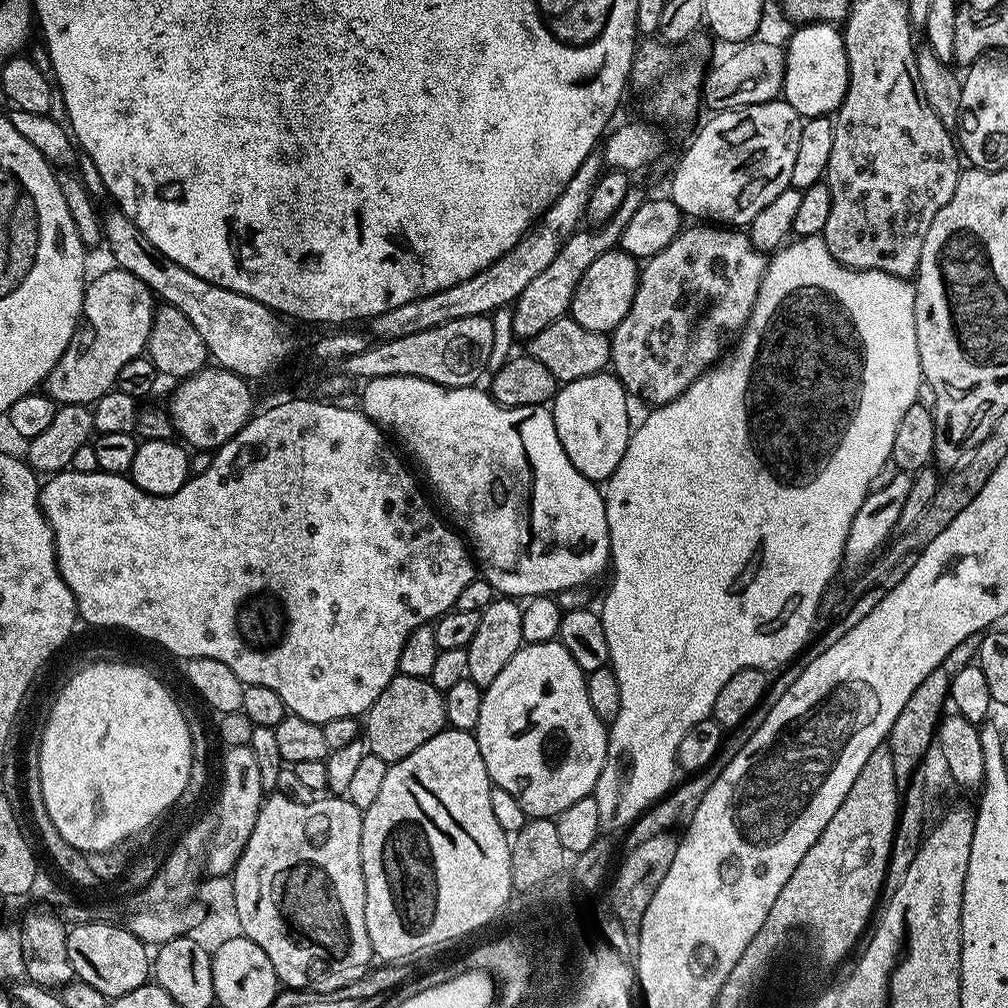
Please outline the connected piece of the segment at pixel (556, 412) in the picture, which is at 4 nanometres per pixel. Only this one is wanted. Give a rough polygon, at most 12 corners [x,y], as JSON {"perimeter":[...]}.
{"perimeter":[[605,370],[550,404],[558,442],[586,479],[626,454],[629,393]]}

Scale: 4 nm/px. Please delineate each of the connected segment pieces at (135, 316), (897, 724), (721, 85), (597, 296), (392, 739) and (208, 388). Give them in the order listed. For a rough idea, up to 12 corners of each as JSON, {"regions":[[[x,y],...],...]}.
{"regions":[[[115,266],[42,385],[95,405],[145,355],[157,297]],[[926,674],[886,744],[898,789],[917,775],[946,712],[952,677]],[[753,38],[707,69],[702,104],[729,112],[777,99],[785,49]],[[602,253],[574,290],[571,319],[611,334],[632,309],[641,265]],[[398,674],[368,709],[364,738],[389,765],[447,724],[444,693]],[[205,366],[166,411],[189,449],[215,450],[254,415],[253,385]]]}

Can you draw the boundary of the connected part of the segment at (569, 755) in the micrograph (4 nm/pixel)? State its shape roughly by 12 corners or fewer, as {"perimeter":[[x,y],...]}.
{"perimeter":[[556,640],[524,644],[474,730],[525,817],[596,791],[610,732]]}

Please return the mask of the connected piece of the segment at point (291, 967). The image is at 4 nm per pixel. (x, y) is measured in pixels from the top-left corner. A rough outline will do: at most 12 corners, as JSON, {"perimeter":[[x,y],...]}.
{"perimeter":[[260,805],[243,935],[305,989],[373,963],[361,809]]}

